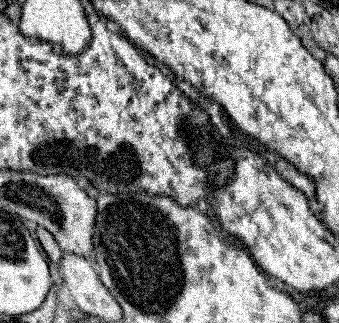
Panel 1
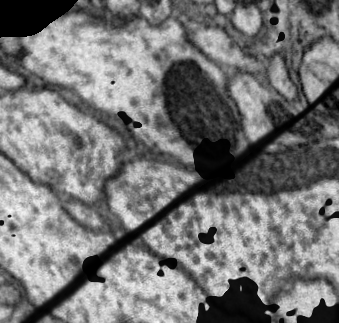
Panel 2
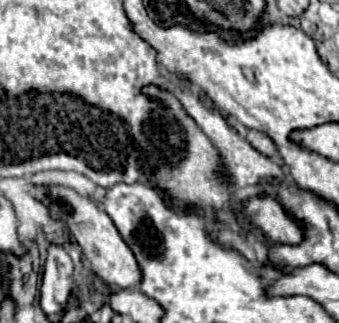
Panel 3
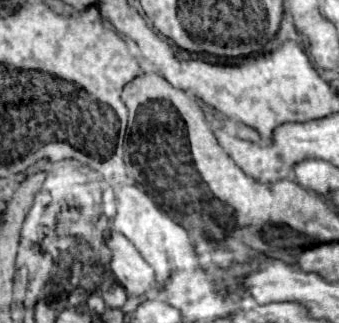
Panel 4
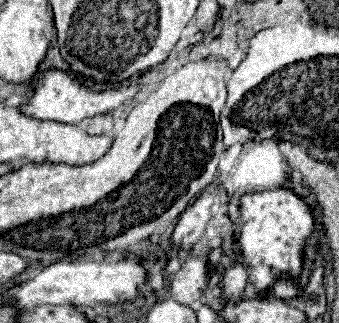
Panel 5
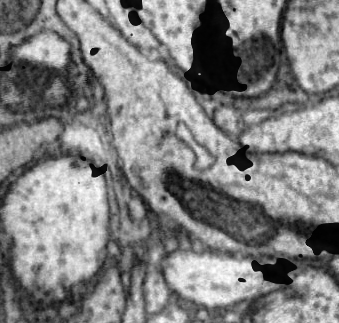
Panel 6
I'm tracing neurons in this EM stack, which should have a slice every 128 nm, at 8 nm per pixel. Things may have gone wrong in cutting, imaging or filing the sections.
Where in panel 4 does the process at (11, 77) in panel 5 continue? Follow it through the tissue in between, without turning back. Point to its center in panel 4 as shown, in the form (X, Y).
(326, 47)

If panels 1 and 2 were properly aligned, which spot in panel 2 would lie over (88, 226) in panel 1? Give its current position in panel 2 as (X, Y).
(259, 128)

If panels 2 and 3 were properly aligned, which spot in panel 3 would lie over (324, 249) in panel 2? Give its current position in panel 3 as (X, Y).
(26, 50)

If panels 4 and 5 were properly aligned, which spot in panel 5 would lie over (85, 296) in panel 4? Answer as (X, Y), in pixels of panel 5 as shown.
(253, 296)

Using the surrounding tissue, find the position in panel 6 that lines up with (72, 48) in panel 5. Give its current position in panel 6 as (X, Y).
(266, 48)

